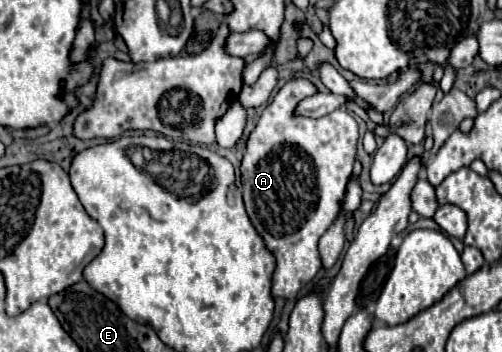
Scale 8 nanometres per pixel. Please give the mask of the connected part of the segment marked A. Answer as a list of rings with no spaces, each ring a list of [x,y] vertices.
[[[307,79],[287,81],[261,113],[253,133],[249,135],[247,151],[241,163],[241,181],[243,181],[241,191],[243,191],[247,215],[255,231],[261,235],[265,247],[277,259],[277,267],[273,271],[271,295],[283,297],[283,299],[297,299],[299,291],[307,283],[311,283],[321,269],[317,243],[319,243],[319,237],[331,227],[331,223],[341,213],[345,187],[353,171],[357,139],[359,139],[357,121],[347,111],[333,111],[319,119],[293,117],[295,105],[313,93],[315,93],[315,85]]]

